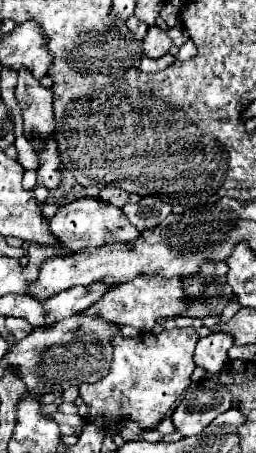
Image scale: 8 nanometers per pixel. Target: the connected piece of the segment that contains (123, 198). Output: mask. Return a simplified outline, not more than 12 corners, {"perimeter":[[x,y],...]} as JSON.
{"perimeter":[[103,188],[99,198],[123,208],[129,192],[121,188]]}

